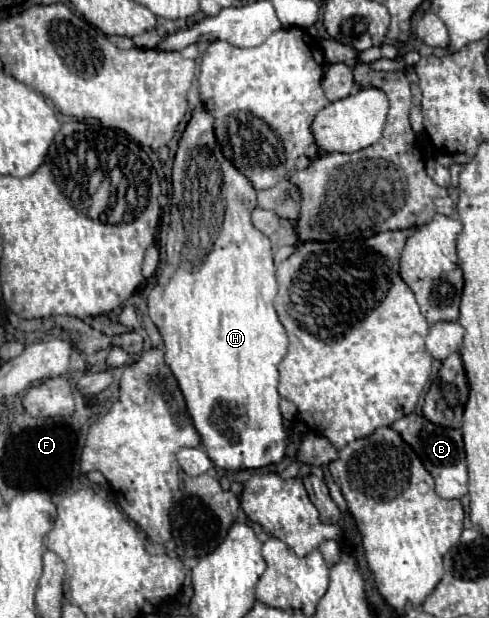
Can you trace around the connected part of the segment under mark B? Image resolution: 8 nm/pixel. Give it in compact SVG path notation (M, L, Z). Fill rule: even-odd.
M421 414L403 416L393 424L393 428L403 436L403 440L413 446L425 468L435 478L435 492L445 500L459 500L467 494L467 462L463 452L463 438L459 430L441 428L425 420Z

